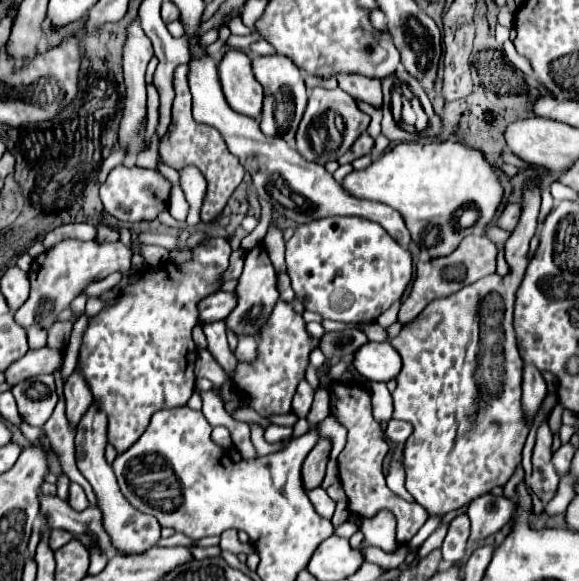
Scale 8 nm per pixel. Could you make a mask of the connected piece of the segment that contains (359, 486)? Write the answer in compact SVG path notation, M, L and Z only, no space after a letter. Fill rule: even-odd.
M334 382L330 394L330 408L332 414L340 420L340 424L344 424L348 430L346 448L338 456L338 472L340 472L340 484L348 498L350 514L356 518L374 518L380 510L392 512L396 518L396 538L400 544L408 544L414 538L414 534L424 526L428 514L420 504L406 502L404 498L390 492L386 486L386 480L382 476L382 458L388 452L388 444L384 440L384 430L372 416L370 392L356 382L346 382L346 384Z

